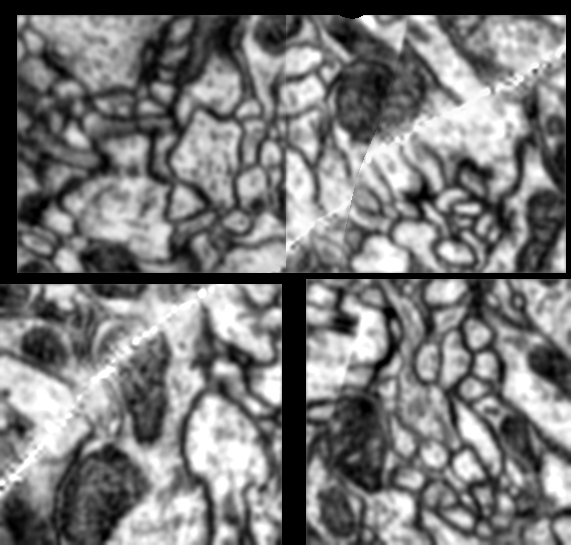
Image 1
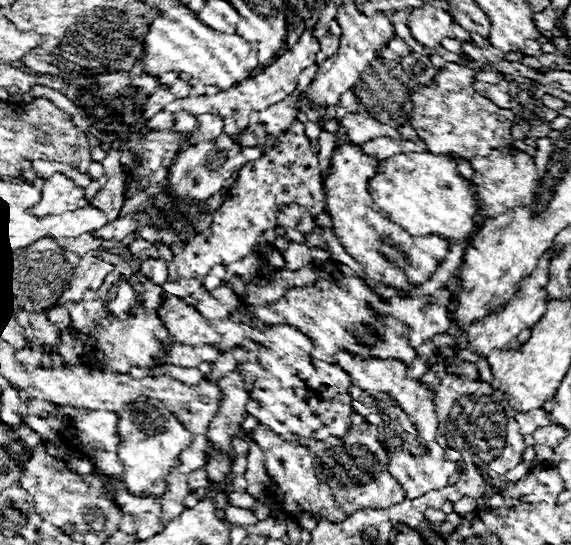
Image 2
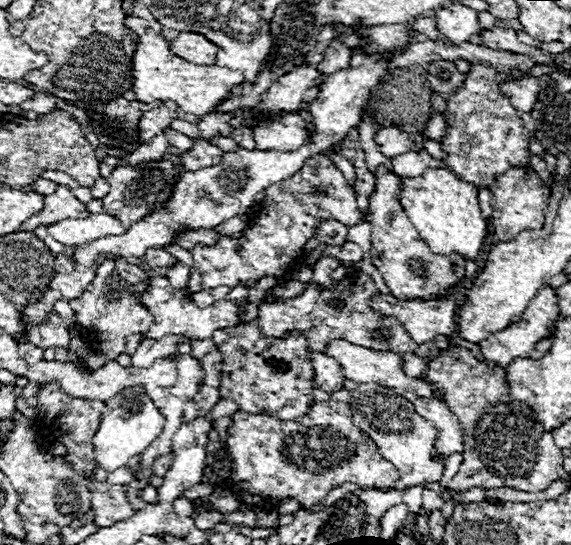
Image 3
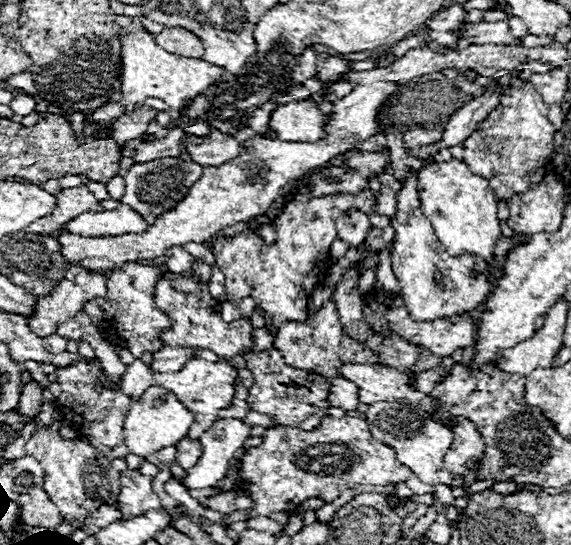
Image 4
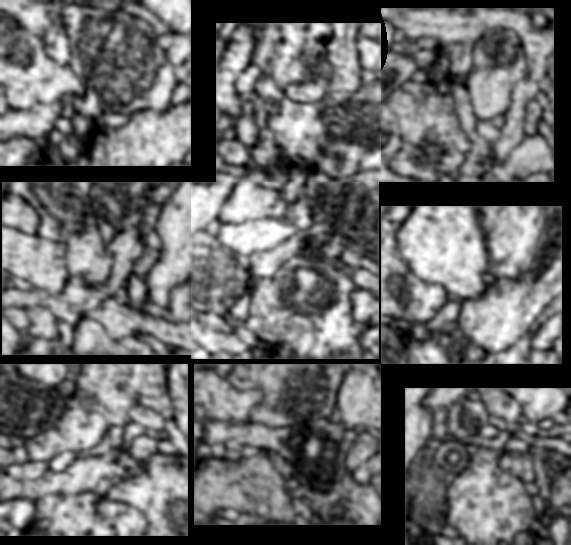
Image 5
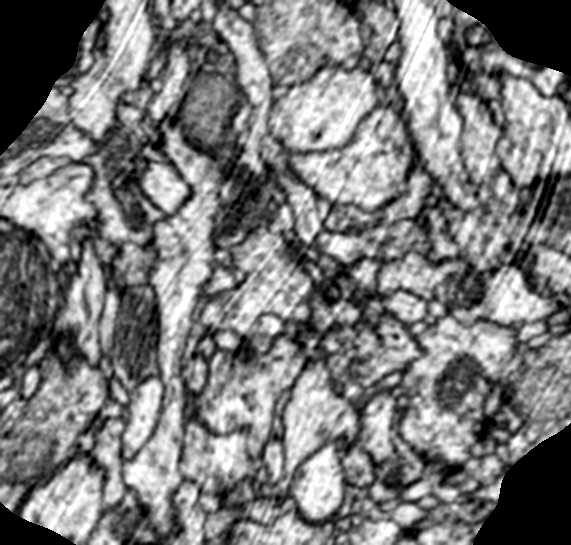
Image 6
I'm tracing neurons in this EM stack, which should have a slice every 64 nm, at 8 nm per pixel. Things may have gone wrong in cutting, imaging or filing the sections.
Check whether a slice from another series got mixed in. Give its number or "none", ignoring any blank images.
1

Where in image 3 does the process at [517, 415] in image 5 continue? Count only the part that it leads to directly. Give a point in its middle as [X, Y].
[502, 7]

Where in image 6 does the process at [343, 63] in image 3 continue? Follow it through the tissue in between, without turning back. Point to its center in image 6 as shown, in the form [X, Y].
[138, 99]

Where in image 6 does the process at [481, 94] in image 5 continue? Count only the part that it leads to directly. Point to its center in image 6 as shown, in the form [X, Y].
[318, 484]

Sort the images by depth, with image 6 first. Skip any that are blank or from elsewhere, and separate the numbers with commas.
6, 4, 3, 2, 5

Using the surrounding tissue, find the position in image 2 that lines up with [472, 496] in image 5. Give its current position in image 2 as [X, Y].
[441, 106]

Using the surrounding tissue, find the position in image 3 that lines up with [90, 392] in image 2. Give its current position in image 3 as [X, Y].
[85, 379]

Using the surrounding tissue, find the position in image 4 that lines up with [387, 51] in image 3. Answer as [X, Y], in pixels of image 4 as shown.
[378, 71]

